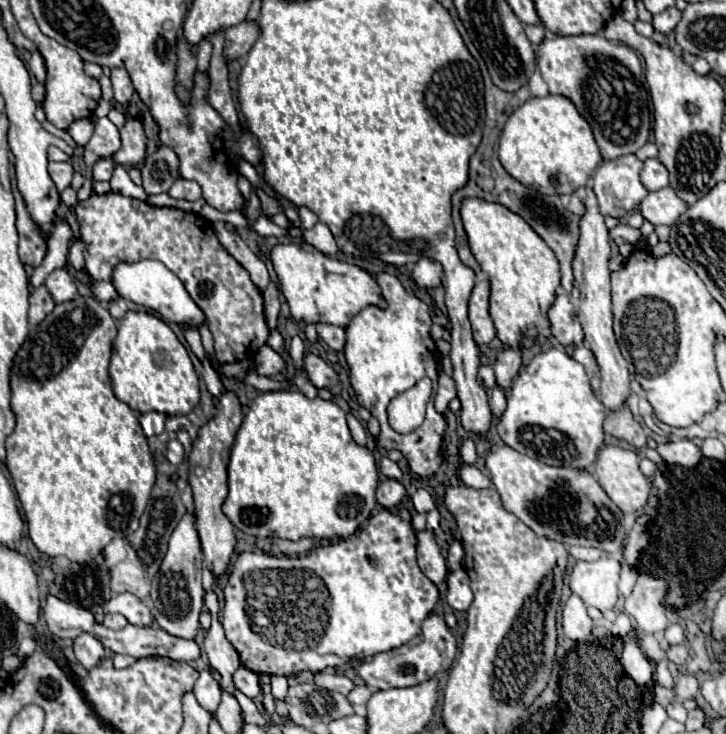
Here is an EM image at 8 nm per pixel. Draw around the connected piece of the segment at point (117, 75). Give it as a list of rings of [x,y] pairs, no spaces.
[[[114,68],[112,74],[110,74],[110,80],[112,80],[112,86],[114,86],[114,100],[120,102],[122,106],[126,106],[128,100],[132,98],[132,94],[134,94],[134,86],[132,86],[128,72],[124,68]]]

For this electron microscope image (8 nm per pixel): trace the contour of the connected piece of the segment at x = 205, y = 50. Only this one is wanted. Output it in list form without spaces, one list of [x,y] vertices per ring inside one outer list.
[[[202,40],[196,46],[196,60],[198,60],[198,70],[200,72],[206,72],[208,70],[210,54],[212,54],[212,44],[208,40]]]

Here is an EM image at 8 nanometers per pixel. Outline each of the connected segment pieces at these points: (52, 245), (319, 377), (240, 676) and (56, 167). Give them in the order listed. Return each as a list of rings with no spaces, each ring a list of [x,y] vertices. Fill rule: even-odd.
[[[58,220],[58,224],[54,226],[50,238],[48,238],[48,254],[44,258],[44,262],[34,268],[34,274],[30,276],[30,284],[34,288],[42,286],[46,276],[56,270],[56,268],[62,268],[66,264],[66,256],[68,256],[68,242],[73,238],[73,233],[68,226],[66,220]]]
[[[308,354],[304,358],[306,362],[306,370],[308,370],[308,376],[312,380],[312,384],[316,388],[332,388],[338,384],[338,374],[332,366],[328,366],[320,356],[316,354]]]
[[[240,666],[234,674],[234,686],[246,694],[248,698],[256,698],[260,694],[260,686],[258,686],[258,674]]]
[[[50,162],[48,164],[48,174],[54,180],[56,188],[62,192],[66,186],[70,186],[74,170],[72,170],[72,166],[68,162]]]

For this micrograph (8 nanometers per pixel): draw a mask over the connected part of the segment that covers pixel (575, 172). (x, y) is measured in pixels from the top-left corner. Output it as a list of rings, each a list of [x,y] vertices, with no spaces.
[[[544,96],[544,98],[530,98],[526,100],[518,110],[510,114],[510,120],[506,120],[502,136],[500,136],[500,162],[522,184],[528,188],[538,188],[544,194],[572,194],[578,188],[586,186],[598,168],[602,164],[602,154],[596,144],[596,138],[592,134],[590,124],[580,116],[578,108],[568,100],[566,96]]]

